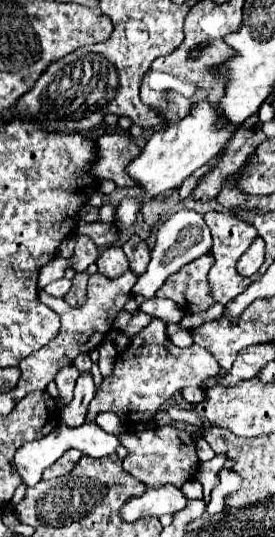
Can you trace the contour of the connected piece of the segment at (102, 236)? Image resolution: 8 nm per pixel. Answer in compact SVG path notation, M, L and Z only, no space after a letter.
M78 219L74 235L88 235L98 247L108 247L112 241L116 241L116 229L106 223L100 223L100 221L86 223L86 221Z

